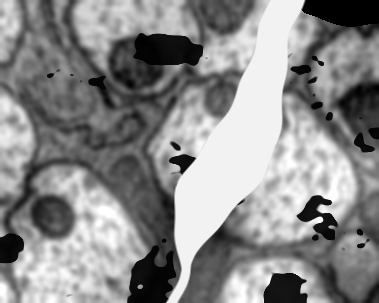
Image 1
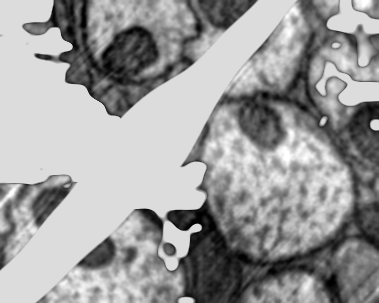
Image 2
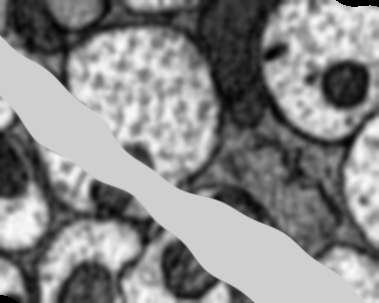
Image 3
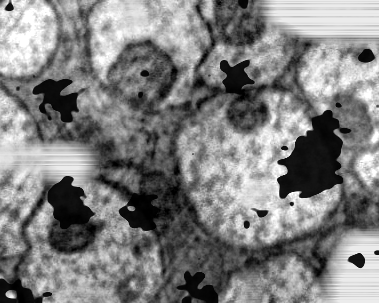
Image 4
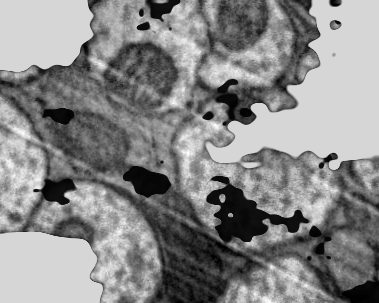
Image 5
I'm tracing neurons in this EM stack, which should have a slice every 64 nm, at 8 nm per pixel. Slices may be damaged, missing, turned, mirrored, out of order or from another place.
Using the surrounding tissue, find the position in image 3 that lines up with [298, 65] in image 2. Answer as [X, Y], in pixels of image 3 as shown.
[54, 242]

